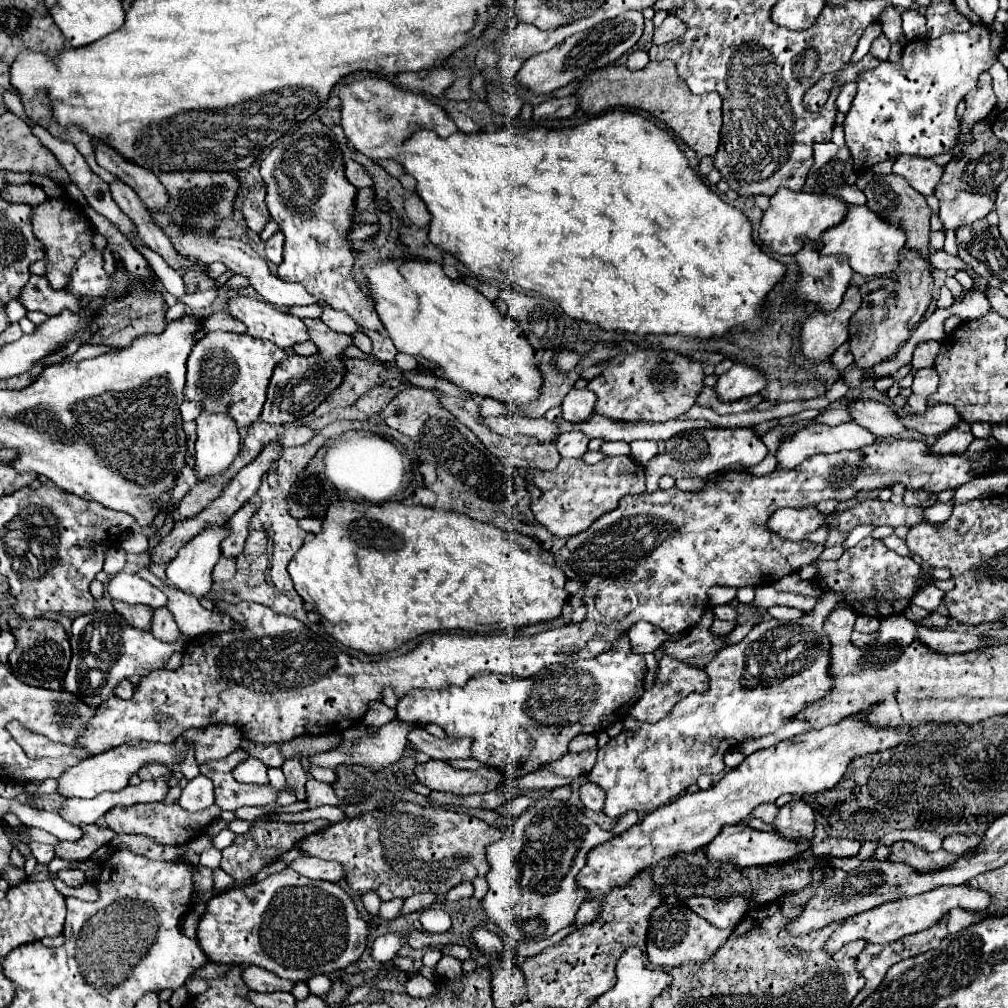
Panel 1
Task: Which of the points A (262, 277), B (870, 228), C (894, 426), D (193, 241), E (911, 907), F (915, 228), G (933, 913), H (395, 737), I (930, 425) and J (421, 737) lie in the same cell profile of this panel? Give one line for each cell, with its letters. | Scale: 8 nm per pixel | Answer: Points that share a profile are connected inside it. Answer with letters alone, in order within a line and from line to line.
A D
B
C
E G
F
H
I
J

